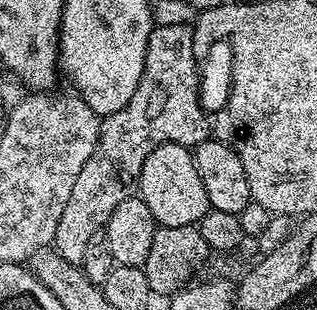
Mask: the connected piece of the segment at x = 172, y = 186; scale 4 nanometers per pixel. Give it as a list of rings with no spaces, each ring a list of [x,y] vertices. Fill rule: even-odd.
[[[161,145],[150,152],[142,164],[136,189],[142,201],[148,203],[148,211],[152,211],[159,226],[197,226],[211,210],[208,195],[204,195],[204,183],[200,183],[196,171],[193,152],[185,145]]]

